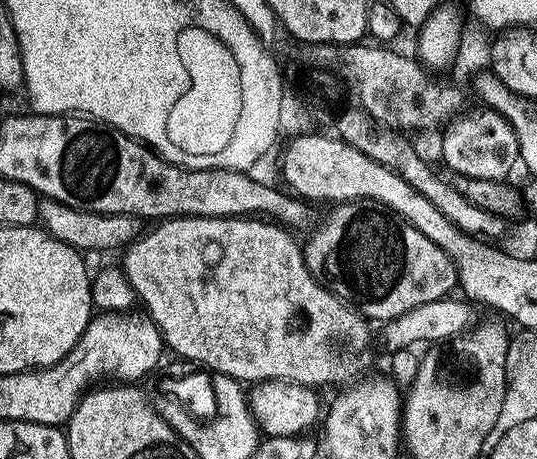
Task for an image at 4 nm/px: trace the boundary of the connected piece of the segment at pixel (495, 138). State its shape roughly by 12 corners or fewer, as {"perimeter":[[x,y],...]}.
{"perimeter":[[502,114],[446,126],[450,172],[500,182],[520,160]]}

